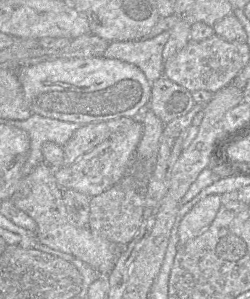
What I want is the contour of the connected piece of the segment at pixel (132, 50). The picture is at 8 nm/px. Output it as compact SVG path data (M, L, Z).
M164 31L150 39L109 42L102 57L136 65L152 83L164 75L162 51L169 36L170 32Z

